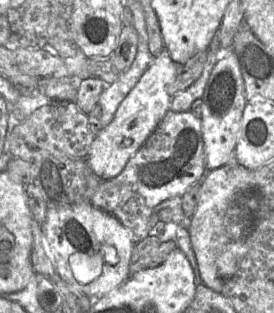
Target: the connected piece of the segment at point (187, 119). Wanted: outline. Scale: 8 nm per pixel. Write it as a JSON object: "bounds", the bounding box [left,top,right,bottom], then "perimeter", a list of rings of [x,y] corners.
{"bounds":[89,110,206,241],"perimeter":[[[169,110],[123,171],[100,182],[89,203],[116,217],[140,241],[149,236],[154,208],[164,200],[181,197],[192,185],[200,184],[206,173],[200,118],[190,111]]]}

